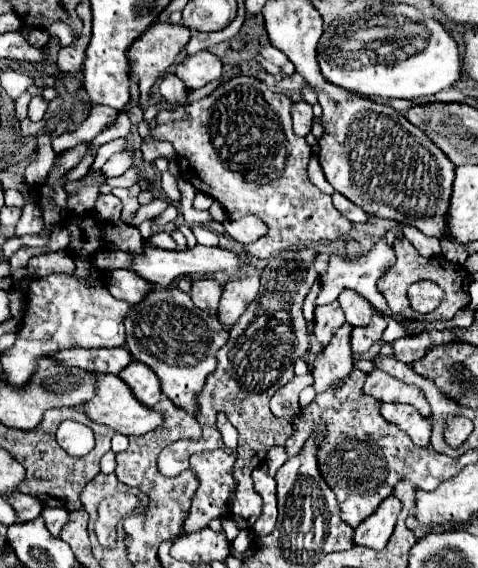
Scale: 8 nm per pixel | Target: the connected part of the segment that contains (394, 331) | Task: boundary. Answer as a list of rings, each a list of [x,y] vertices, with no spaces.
[[[376,311],[386,323],[388,323],[388,327],[386,327],[386,343],[392,343],[394,339],[400,339],[400,337],[406,337],[408,335],[408,331],[404,329],[404,325],[402,325],[402,321],[398,321],[398,319],[394,319],[392,315],[386,315],[386,313],[380,313],[380,311]]]

